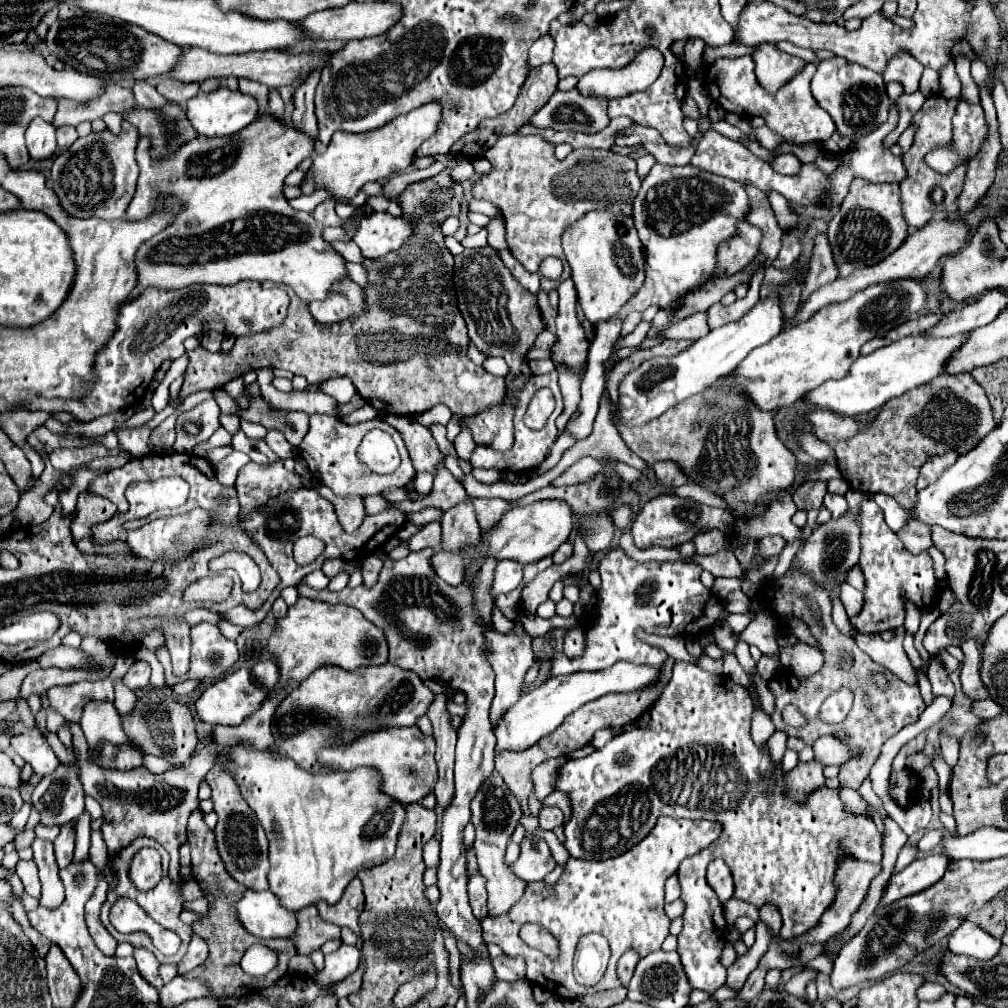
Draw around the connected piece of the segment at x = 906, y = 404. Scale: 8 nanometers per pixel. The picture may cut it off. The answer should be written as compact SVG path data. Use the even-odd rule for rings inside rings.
M971 373L939 375L927 385L919 385L903 393L903 397L887 401L871 425L861 429L853 439L839 441L835 445L837 465L851 489L869 495L885 493L905 509L913 509L917 501L915 481L921 465L931 455L947 451L969 453L995 425L987 395L973 381Z

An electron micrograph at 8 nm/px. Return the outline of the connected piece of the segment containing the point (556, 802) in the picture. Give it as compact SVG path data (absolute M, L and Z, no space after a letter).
M559 791L549 793L547 799L543 799L543 805L545 807L559 807L565 813L565 821L569 821L569 817L571 817L571 803L569 803L569 797L565 793L559 793Z

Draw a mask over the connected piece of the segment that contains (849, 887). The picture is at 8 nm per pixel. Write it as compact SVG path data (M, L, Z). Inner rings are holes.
M849 855L839 857L837 863L837 871L835 871L835 887L837 887L837 895L835 901L831 905L831 909L827 909L827 913L823 913L823 921L819 921L819 929L811 929L811 933L807 933L807 937L803 937L803 941L799 941L799 945L805 943L825 943L831 935L839 933L841 929L845 929L851 921L851 915L859 909L861 901L867 895L867 889L871 885L871 881L881 873L881 863L879 865L871 865L871 863L863 863L863 861L855 861Z

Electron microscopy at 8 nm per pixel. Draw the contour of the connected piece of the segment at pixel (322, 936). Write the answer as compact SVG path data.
M315 907L303 909L297 915L297 923L299 929L295 929L295 937L289 937L289 941L295 945L299 955L311 955L325 941L341 939L341 929L337 925L323 921Z

